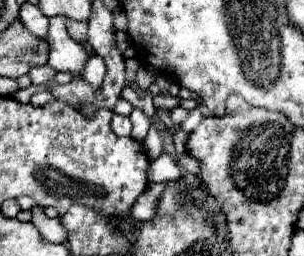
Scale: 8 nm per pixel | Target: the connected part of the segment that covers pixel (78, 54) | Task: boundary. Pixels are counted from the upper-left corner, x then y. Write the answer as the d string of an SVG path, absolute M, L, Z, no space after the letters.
M63 16L49 18L49 66L55 72L71 72L73 78L83 78L83 70L91 54L83 44L75 42L67 34L65 22L67 18Z

